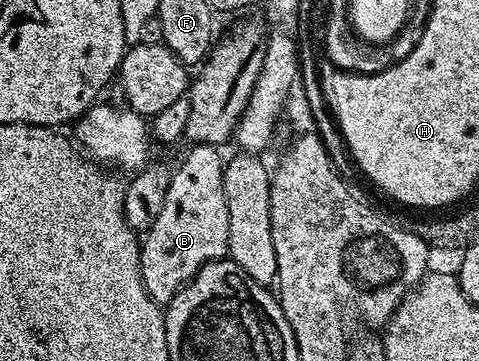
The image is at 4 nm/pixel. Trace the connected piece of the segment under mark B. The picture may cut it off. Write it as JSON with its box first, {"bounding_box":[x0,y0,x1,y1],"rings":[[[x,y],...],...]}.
{"bounding_box":[140,144,228,306],"rings":[[[211,144],[189,147],[184,161],[175,165],[162,214],[143,237],[140,273],[148,296],[155,304],[167,306],[203,264],[228,256],[226,194],[222,190],[225,161]]]}

